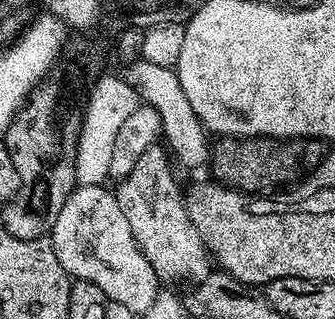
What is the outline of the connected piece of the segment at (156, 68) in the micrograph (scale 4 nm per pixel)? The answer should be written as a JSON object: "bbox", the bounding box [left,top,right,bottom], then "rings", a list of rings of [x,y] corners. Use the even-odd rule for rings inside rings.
{"bbox":[121,61,211,168],"rings":[[[144,61],[128,64],[122,70],[124,71],[121,71],[121,78],[137,90],[138,100],[142,104],[153,107],[159,113],[161,134],[176,162],[178,159],[185,167],[204,168],[209,161],[211,139],[201,122],[195,117],[191,109],[191,101],[187,101],[179,85],[176,70],[163,65],[151,65]]]}

